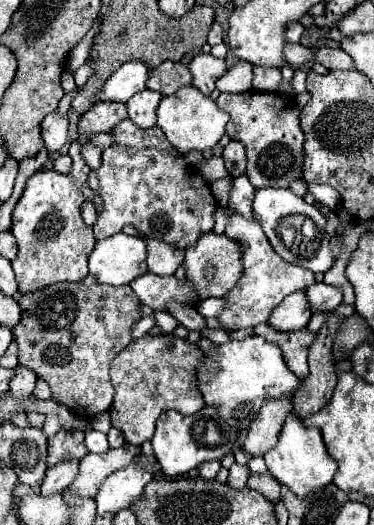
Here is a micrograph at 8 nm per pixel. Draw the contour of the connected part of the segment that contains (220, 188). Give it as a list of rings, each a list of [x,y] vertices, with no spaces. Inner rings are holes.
[[[223,178],[215,180],[215,182],[211,182],[211,192],[213,192],[213,196],[215,196],[217,204],[225,208],[225,206],[229,204],[229,192],[231,192],[231,180],[229,180],[229,178]]]

